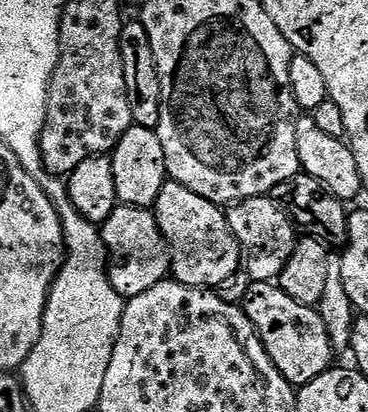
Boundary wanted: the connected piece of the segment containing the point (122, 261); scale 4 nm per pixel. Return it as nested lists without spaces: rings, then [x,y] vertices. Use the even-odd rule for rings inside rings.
[[[118,204],[113,215],[103,222],[101,232],[103,245],[115,272],[113,280],[120,290],[131,289],[132,294],[144,293],[149,291],[149,287],[157,287],[157,283],[168,280],[171,254],[167,251],[167,243],[163,240],[152,210]]]

